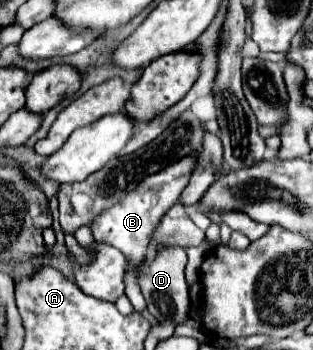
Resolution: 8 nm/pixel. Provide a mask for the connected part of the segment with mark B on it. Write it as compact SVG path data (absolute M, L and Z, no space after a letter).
M197 154L193 156L187 156L175 164L171 164L169 168L157 172L157 174L151 174L147 176L145 180L141 180L137 184L137 188L133 192L129 192L121 204L115 204L115 206L109 206L105 208L105 212L101 212L91 224L91 234L97 242L107 242L115 248L121 248L121 252L129 258L129 264L133 268L137 268L145 254L147 254L147 244L159 224L159 220L163 218L163 214L179 200L179 194L183 192L183 188L187 186L189 182L189 176L195 168L195 158Z

